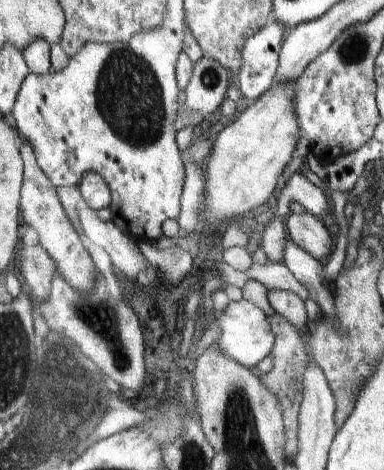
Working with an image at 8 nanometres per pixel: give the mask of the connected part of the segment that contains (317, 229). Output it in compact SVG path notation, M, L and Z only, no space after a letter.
M307 212L292 213L287 220L287 232L299 248L303 248L319 263L332 253L331 245L335 238L335 231L326 228L321 220L317 220Z

